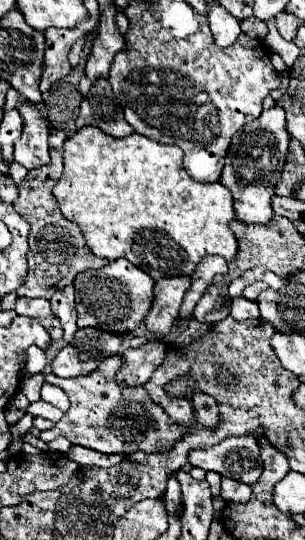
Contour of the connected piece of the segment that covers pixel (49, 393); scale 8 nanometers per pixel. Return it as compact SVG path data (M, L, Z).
M43 384L43 390L41 390L41 398L53 406L57 406L61 412L67 412L69 410L69 398L67 394L57 388L57 386L51 386L51 384Z

